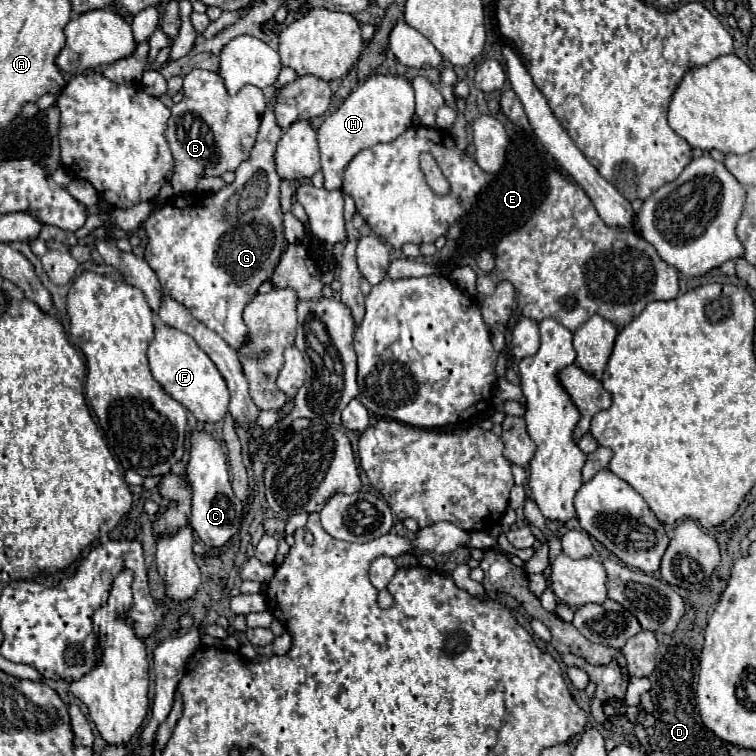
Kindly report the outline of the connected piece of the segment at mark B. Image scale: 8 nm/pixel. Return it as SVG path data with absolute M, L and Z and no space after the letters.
M193 70L183 78L183 98L171 108L171 118L167 122L165 138L171 144L175 172L173 172L173 190L177 196L195 192L195 186L201 176L221 176L227 170L235 170L243 160L249 158L249 152L255 144L255 136L265 112L263 92L255 86L243 86L237 94L229 94L221 76L211 70Z

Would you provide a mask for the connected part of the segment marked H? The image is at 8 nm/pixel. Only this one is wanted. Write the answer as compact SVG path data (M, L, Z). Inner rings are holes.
M373 74L369 76L361 86L357 86L345 100L343 104L323 120L321 128L317 130L317 144L321 150L321 170L323 170L323 186L325 190L337 190L343 184L343 172L349 164L349 160L353 160L353 156L357 156L357 152L371 148L379 142L391 142L397 136L401 136L409 126L411 126L411 116L415 112L415 102L413 102L413 88L411 82L399 76L381 76L381 74Z

